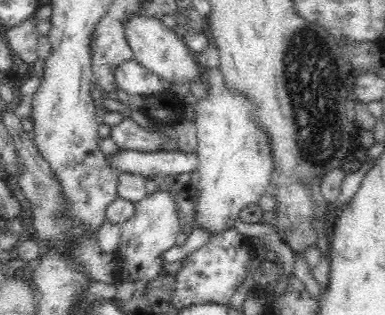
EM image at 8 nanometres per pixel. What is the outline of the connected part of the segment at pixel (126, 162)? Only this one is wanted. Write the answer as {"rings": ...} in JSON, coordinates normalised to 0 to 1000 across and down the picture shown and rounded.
{"rings":[[[312,476],[299,492],[273,492],[281,527],[309,549],[369,556],[374,565],[457,562],[473,549],[496,549],[514,537],[517,508],[509,486],[470,479],[369,483],[356,476]]]}

